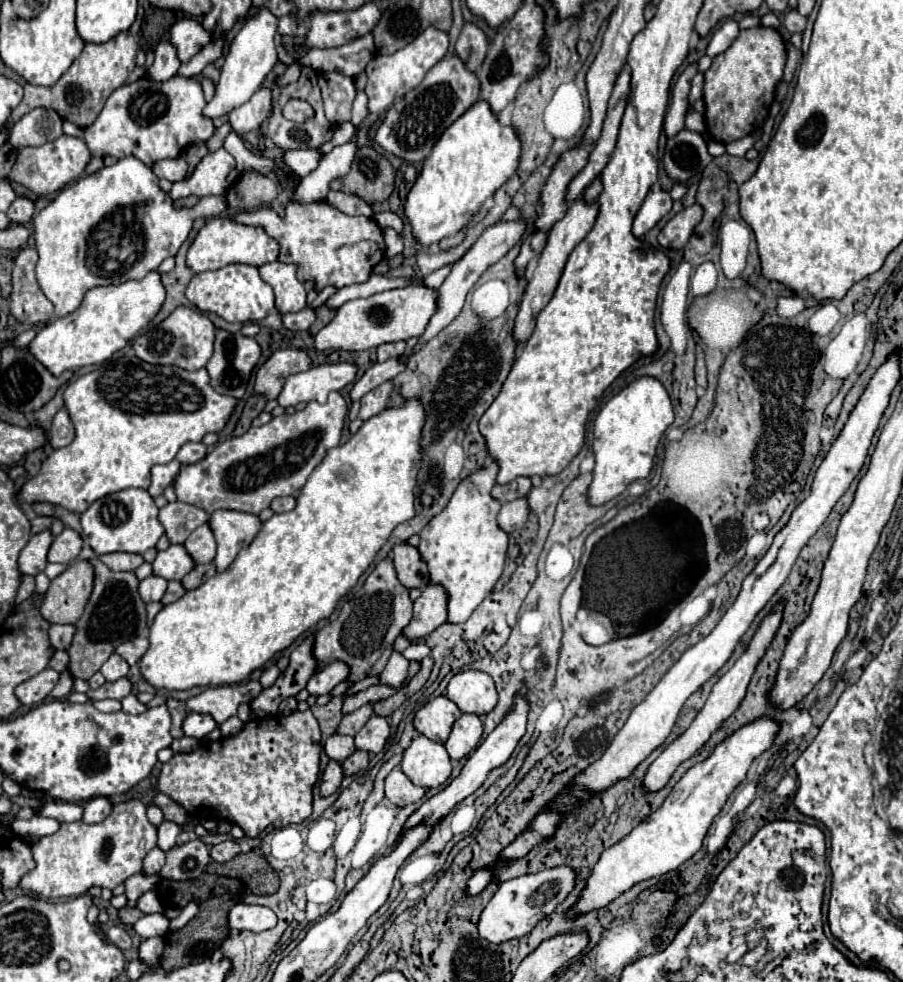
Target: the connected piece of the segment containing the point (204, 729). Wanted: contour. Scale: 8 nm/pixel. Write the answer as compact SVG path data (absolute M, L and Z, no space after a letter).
M188 713L182 729L184 729L184 735L188 735L188 737L204 739L216 727L218 727L218 723L210 715L204 715L204 713Z

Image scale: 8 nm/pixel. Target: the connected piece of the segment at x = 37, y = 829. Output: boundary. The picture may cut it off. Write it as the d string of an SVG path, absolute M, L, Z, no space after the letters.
M34 817L32 821L28 821L28 831L32 835L38 835L38 837L44 837L44 835L52 835L60 829L60 821L58 819L50 819L50 817Z

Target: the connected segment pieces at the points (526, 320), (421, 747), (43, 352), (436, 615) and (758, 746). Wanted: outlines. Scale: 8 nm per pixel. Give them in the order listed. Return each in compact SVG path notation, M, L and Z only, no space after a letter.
M578 199L574 205L568 207L566 215L550 229L548 233L548 241L546 241L546 247L542 251L542 255L538 257L536 261L536 267L528 279L528 285L526 285L526 291L524 291L524 297L522 297L522 303L520 303L520 311L516 315L516 323L514 323L514 341L516 345L522 345L526 343L526 339L532 335L534 327L536 327L536 315L548 305L548 301L552 299L554 291L556 291L556 285L558 285L558 279L562 275L562 269L566 265L566 259L570 255L570 251L586 237L586 233L592 229L594 221L596 221L596 215L598 215L598 203L584 203L582 199Z
M420 735L404 751L402 771L414 785L440 787L450 777L452 765L442 743Z
M150 271L140 281L130 279L120 285L94 287L84 295L82 305L74 313L58 317L38 331L30 343L30 353L56 377L66 369L100 365L112 353L126 347L130 339L136 337L136 333L142 331L158 315L164 297L166 289L158 271Z
M430 583L422 595L414 601L414 617L410 625L404 629L404 633L416 641L420 637L430 635L434 629L438 629L442 623L448 619L448 609L446 609L446 589L442 585Z
M762 717L750 725L740 727L736 733L724 739L708 759L690 767L684 777L674 785L674 789L658 811L654 811L646 821L636 825L622 841L618 841L600 855L586 881L586 887L578 897L578 905L574 905L574 909L570 909L566 917L574 917L574 913L590 913L594 909L602 909L636 883L660 877L688 861L702 847L704 835L710 829L714 817L720 813L728 795L736 789L740 781L744 781L750 763L760 753L770 749L776 731L778 725Z

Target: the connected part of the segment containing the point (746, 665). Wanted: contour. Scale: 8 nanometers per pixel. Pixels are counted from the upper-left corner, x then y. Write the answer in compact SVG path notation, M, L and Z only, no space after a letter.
M778 601L778 603L774 605L774 609L772 609L772 611L764 617L764 621L760 623L760 627L758 627L758 631L754 633L754 637L752 637L748 649L746 649L746 651L740 655L740 659L730 667L730 671L724 673L724 675L718 679L718 683L712 687L712 691L710 691L710 695L708 695L704 707L700 709L700 713L696 715L696 719L690 723L690 727L688 727L676 741L672 741L672 743L654 759L654 763L648 767L648 771L646 771L646 775L644 775L644 781L642 781L642 789L646 789L646 793L656 793L656 791L660 791L660 789L670 781L670 777L672 777L672 773L676 771L676 767L678 767L682 761L686 761L686 759L690 759L692 755L696 755L698 749L710 739L710 735L740 707L740 703L742 703L742 699L744 699L744 695L746 695L748 683L750 683L750 679L752 679L752 675L754 675L754 671L756 671L756 665L758 665L760 659L764 657L766 649L770 647L770 643L772 643L772 639L774 639L774 635L776 635L776 631L778 631L778 625L782 623L782 613L784 613L784 605L782 605L782 601Z

